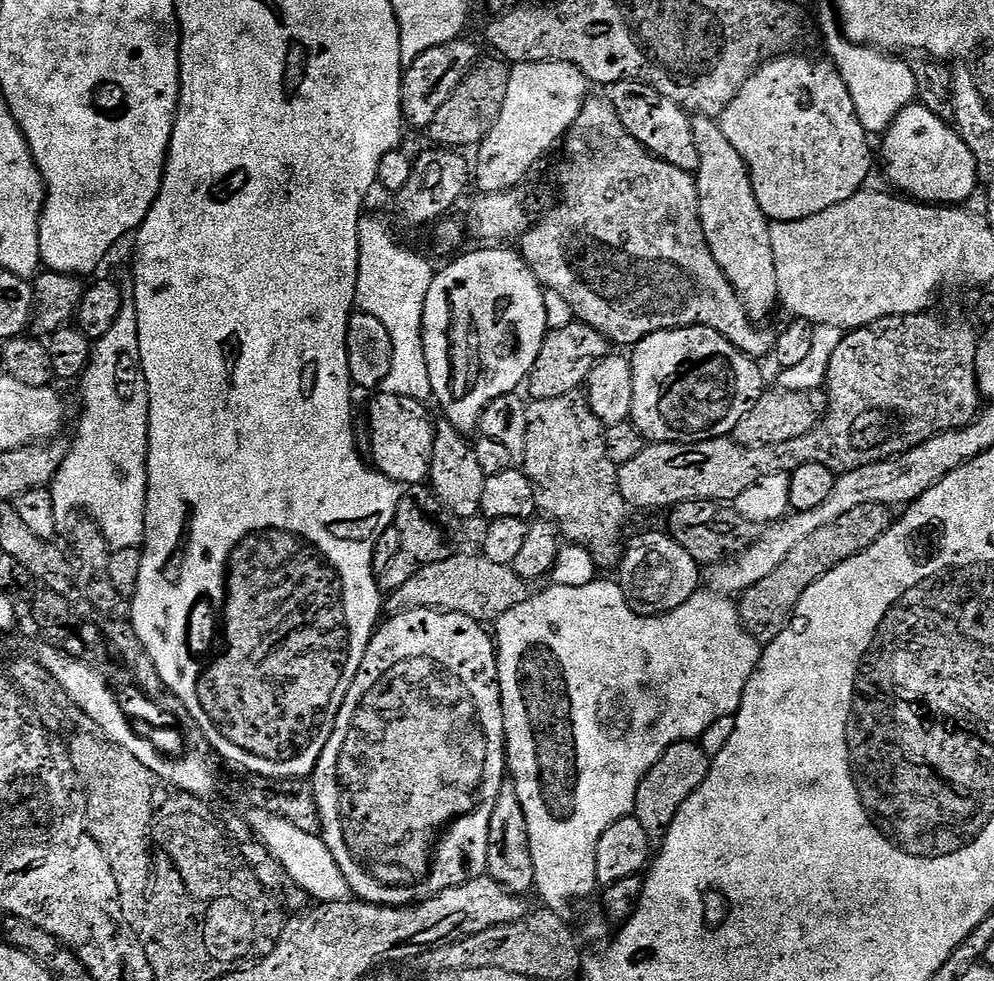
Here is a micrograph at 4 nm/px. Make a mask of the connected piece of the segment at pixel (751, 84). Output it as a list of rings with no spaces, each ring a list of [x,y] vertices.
[[[796,54],[765,60],[718,117],[726,142],[747,162],[758,206],[762,206],[772,222],[810,218],[822,214],[822,210],[830,210],[830,206],[838,206],[838,202],[846,202],[867,185],[864,183],[872,172],[872,160],[874,164],[874,148],[868,145],[869,133],[858,122],[854,98],[850,98],[850,90],[846,90],[846,82],[842,82],[835,64],[828,58],[811,60],[808,56],[792,55]]]

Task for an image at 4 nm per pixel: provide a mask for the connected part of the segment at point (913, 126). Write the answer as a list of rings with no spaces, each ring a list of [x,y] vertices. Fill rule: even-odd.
[[[914,102],[906,110],[902,110],[902,114],[898,114],[888,131],[883,133],[882,140],[884,145],[878,148],[878,160],[879,163],[880,160],[884,163],[884,172],[897,193],[907,194],[919,203],[933,206],[960,206],[977,195],[978,177],[970,146],[966,146],[964,139],[949,121],[938,118],[938,114],[934,114],[926,105]]]

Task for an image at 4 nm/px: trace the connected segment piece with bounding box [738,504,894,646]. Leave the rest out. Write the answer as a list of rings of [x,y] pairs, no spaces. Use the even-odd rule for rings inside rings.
[[[886,504],[858,506],[855,510],[842,514],[838,522],[830,522],[830,526],[814,530],[810,538],[794,546],[794,550],[790,550],[790,554],[782,558],[782,566],[778,566],[778,570],[772,571],[767,578],[762,578],[762,582],[747,588],[739,597],[740,620],[744,629],[764,646],[778,638],[778,634],[782,634],[782,630],[786,630],[791,624],[802,594],[806,594],[806,590],[810,590],[810,586],[814,586],[818,578],[837,568],[843,560],[854,558],[859,552],[865,552],[867,548],[874,546],[874,542],[878,542],[878,538],[882,538],[882,534],[886,534],[886,530],[894,522],[892,512],[893,509]]]

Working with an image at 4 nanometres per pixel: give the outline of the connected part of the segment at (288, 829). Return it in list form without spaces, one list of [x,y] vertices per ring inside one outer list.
[[[256,810],[249,815],[247,821],[252,827],[255,839],[268,848],[269,854],[290,874],[290,878],[313,901],[321,904],[342,902],[353,895],[352,888],[346,882],[338,862],[334,862],[334,854],[325,846],[317,833],[298,830],[294,822],[286,822],[286,818],[275,816],[273,812]]]

